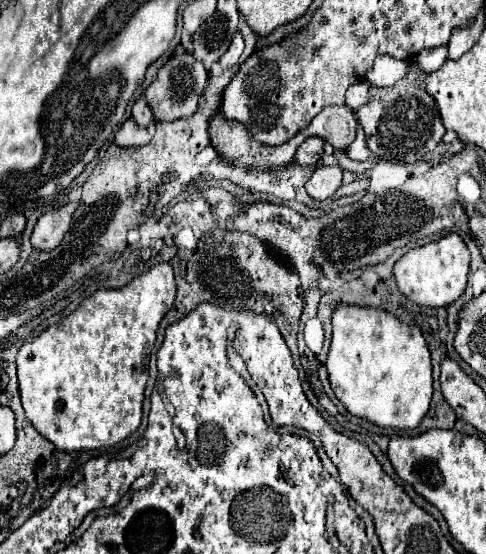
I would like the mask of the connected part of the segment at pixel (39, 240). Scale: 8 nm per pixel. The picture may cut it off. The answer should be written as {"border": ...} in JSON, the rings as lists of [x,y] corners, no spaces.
{"border":[[[76,202],[74,204],[66,204],[58,210],[50,210],[46,214],[42,214],[34,226],[34,232],[32,232],[32,248],[34,250],[42,250],[42,252],[50,252],[54,250],[64,234],[70,230],[70,220],[72,220],[72,214],[76,210]]]}

